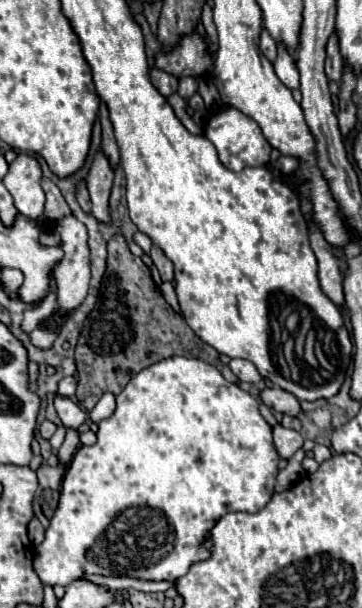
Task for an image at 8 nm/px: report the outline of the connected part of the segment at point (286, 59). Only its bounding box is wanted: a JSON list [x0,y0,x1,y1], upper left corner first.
[273,45,299,89]

